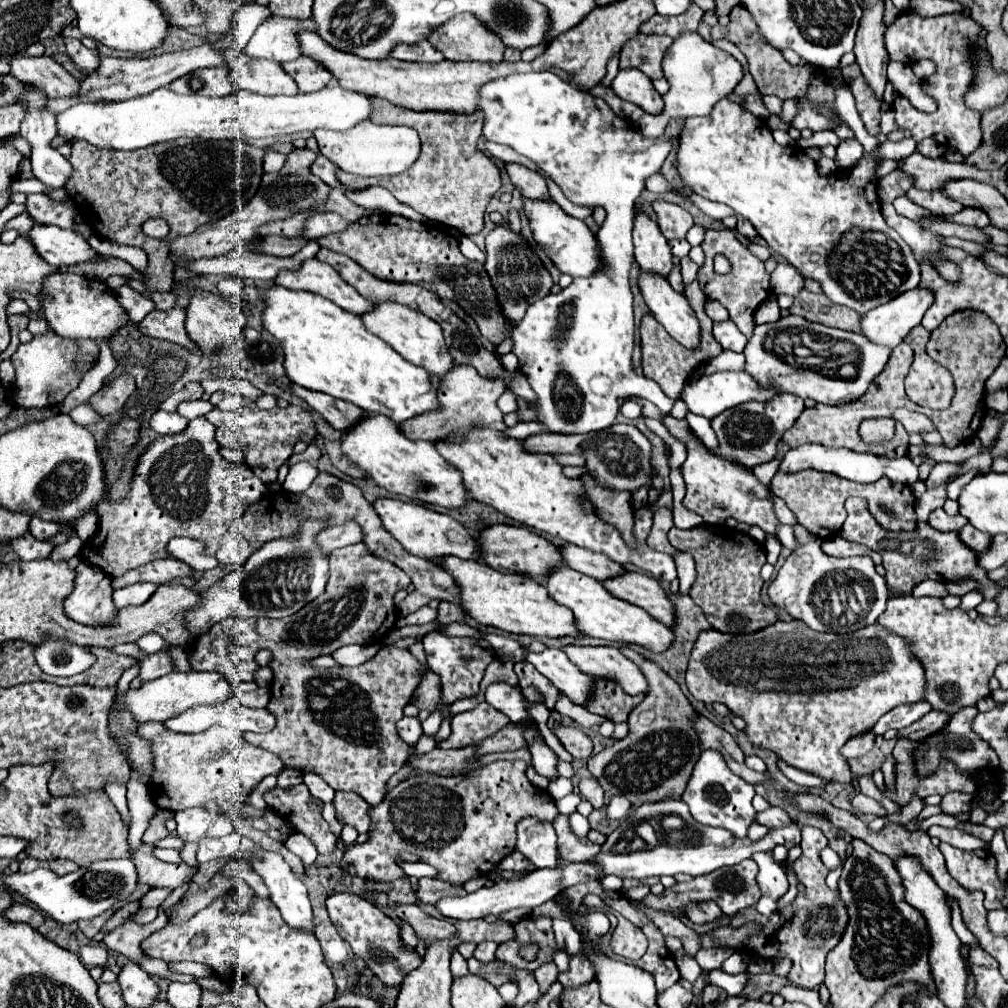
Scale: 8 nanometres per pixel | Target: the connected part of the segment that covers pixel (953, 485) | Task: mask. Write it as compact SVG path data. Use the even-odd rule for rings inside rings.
M971 469L967 473L958 476L954 481L947 483L948 498L957 501L962 488L973 479L979 470Z

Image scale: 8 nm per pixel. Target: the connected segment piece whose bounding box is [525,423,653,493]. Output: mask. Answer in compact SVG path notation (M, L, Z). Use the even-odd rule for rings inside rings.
M615 423L601 431L591 431L587 435L559 435L559 433L539 433L525 439L525 449L539 453L575 453L585 457L585 467L593 481L611 491L629 491L635 493L643 485L653 481L651 475L651 443L635 427L627 423Z

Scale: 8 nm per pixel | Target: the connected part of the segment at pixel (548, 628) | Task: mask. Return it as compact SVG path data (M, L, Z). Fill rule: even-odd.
M453 555L443 557L437 565L443 567L445 573L449 573L455 579L455 585L459 587L459 601L463 611L481 625L491 625L509 633L523 633L523 635L537 635L537 637L579 635L571 611L555 603L549 597L549 593L541 587L541 583L537 583L531 575L501 573L497 569L491 569L485 563L459 559Z

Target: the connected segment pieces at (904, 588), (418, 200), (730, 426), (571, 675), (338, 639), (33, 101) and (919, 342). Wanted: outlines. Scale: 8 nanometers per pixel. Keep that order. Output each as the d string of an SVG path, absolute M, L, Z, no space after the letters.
M939 485L937 489L927 489L919 499L917 499L917 505L915 505L915 513L917 513L917 527L909 533L893 533L893 531L887 531L883 529L875 519L873 515L869 513L867 509L867 501L861 499L861 497L849 497L847 503L845 503L845 509L847 509L847 519L839 531L839 535L847 541L857 541L861 545L867 545L869 549L877 551L883 559L883 567L885 567L885 579L887 579L887 589L889 591L895 591L897 595L911 595L913 587L919 585L921 581L927 581L927 579L935 579L935 581L943 581L943 583L951 583L951 581L963 581L963 579L973 579L979 583L977 591L993 601L999 593L1001 593L1001 585L991 581L987 577L987 571L979 565L979 555L977 551L973 551L971 547L967 547L961 539L959 539L959 533L957 531L949 531L949 533L943 533L943 531L937 531L933 529L929 523L927 523L927 517L929 517L929 495L945 495L945 485Z
M383 103L385 109L375 111L375 123L407 125L419 133L421 153L417 161L403 173L393 177L359 177L353 173L339 171L339 181L349 185L349 189L361 189L367 185L381 185L389 189L397 201L411 205L425 217L439 221L443 225L459 229L463 235L473 235L483 229L485 207L491 197L501 187L499 167L477 149L481 137L483 113L471 115L451 115L451 113L431 113L431 111L407 111Z
M777 393L773 399L761 403L761 401L747 401L743 405L737 405L733 409L723 411L719 417L711 421L711 427L717 433L717 439L721 443L721 449L715 451L723 459L735 459L737 463L745 467L753 467L757 463L771 461L777 453L777 443L785 429L789 429L799 413L805 409L803 399L795 393Z
M523 647L525 661L535 665L535 669L545 675L561 693L565 693L577 705L583 705L591 695L591 677L581 673L561 649L545 649L541 653Z
M361 543L335 549L329 555L329 567L331 567L331 577L325 593L315 601L307 603L301 611L297 611L291 617L283 617L275 621L257 619L257 617L253 619L227 617L215 623L207 633L199 635L197 641L193 641L189 649L189 663L193 671L225 673L225 677L233 685L245 681L251 683L255 681L255 671L261 667L255 661L255 653L259 649L269 649L273 653L271 667L277 669L277 677L287 677L287 680L282 678L283 692L281 693L275 693L275 681L273 681L271 701L267 705L269 713L275 715L277 725L271 733L245 735L245 739L251 745L275 753L287 769L313 771L321 775L335 791L353 791L361 795L367 803L377 805L385 797L385 783L389 781L389 777L399 767L403 767L405 761L409 759L411 745L399 737L395 723L403 717L403 707L411 701L411 695L421 677L421 665L411 657L409 649L401 649L401 647L383 647L377 651L373 659L369 659L359 667L311 669L309 665L303 665L303 661L313 659L317 655L329 655L343 645L351 645L351 643L363 645L363 643L383 639L383 633L391 631L393 623L397 621L397 609L393 605L393 597L397 591L407 589L411 585L411 579L397 565L373 557Z
M31 87L25 91L25 95L21 97L21 103L27 103L27 111L29 115L25 117L23 125L21 125L21 131L19 135L31 145L31 165L33 165L33 175L47 187L47 191L55 191L55 189L63 189L65 183L69 181L71 173L73 173L73 167L71 163L57 151L51 147L51 139L57 135L55 133L55 115L53 113L47 113L43 109L43 101L47 97L43 95L43 91Z
M917 325L905 337L905 343L909 343L915 351L913 365L905 377L905 391L907 397L921 407L947 409L955 393L955 385L951 373L927 355L925 345L929 341L929 335L931 333L923 325Z

